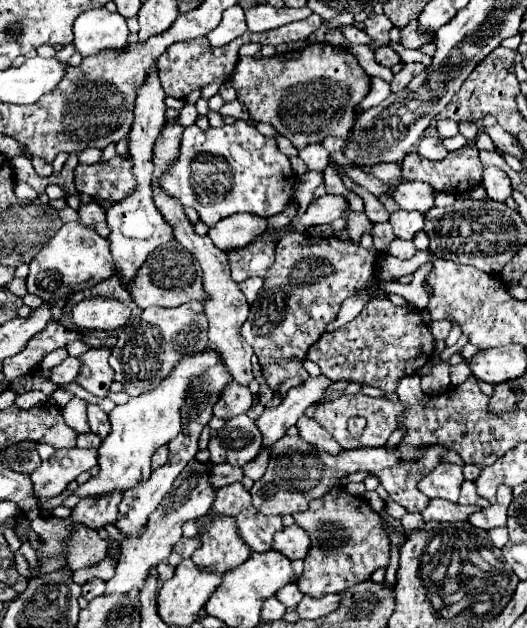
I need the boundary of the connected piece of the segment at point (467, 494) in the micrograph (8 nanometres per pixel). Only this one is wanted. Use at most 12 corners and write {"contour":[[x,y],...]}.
{"contour":[[466,480],[460,490],[460,504],[482,504],[476,484]]}

